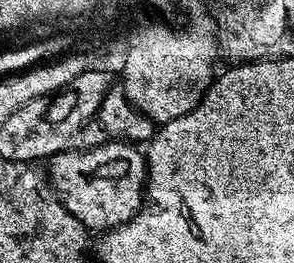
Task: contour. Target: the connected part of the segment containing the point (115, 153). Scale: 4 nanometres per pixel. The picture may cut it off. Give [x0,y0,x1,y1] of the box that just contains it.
[52,140,146,231]

